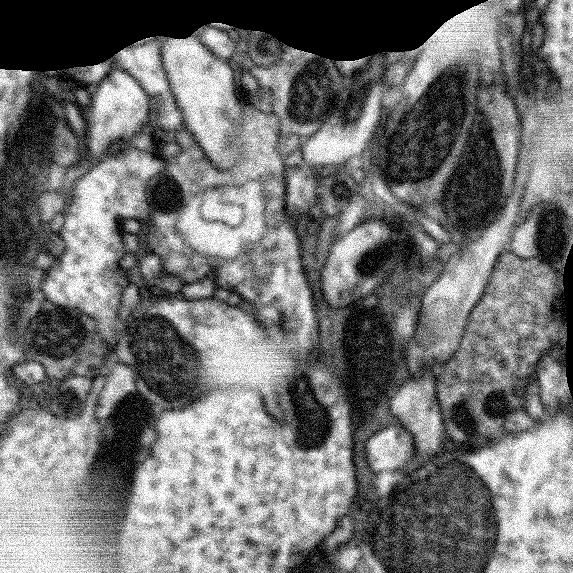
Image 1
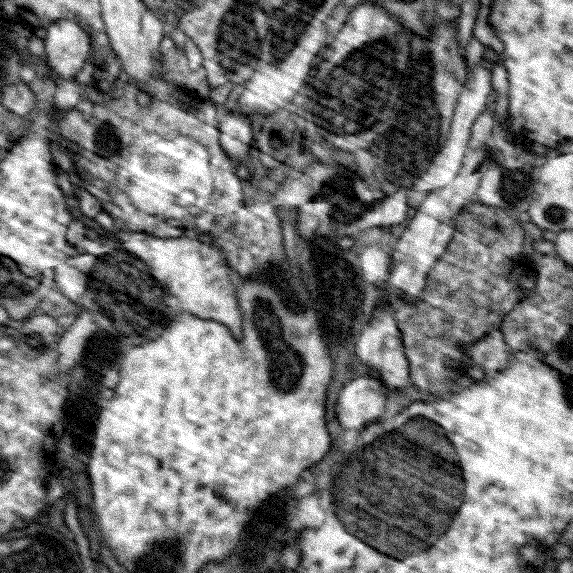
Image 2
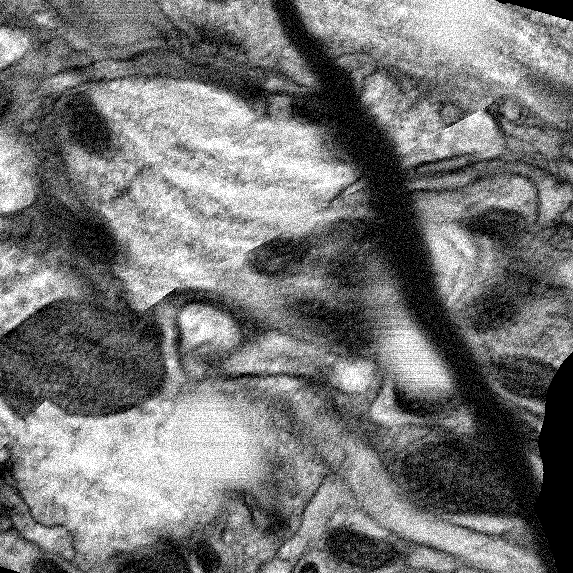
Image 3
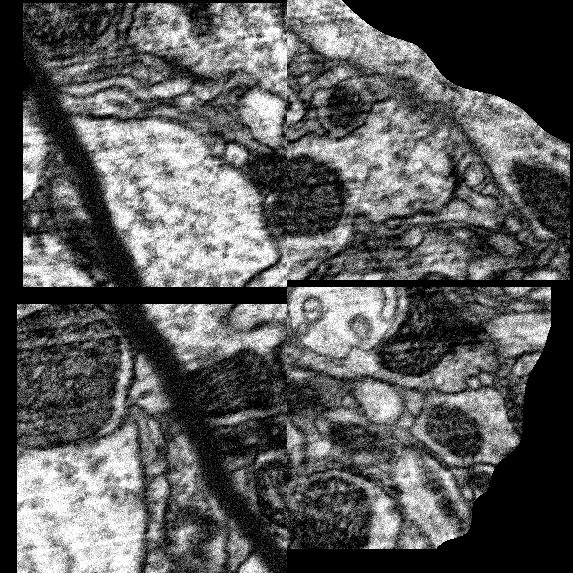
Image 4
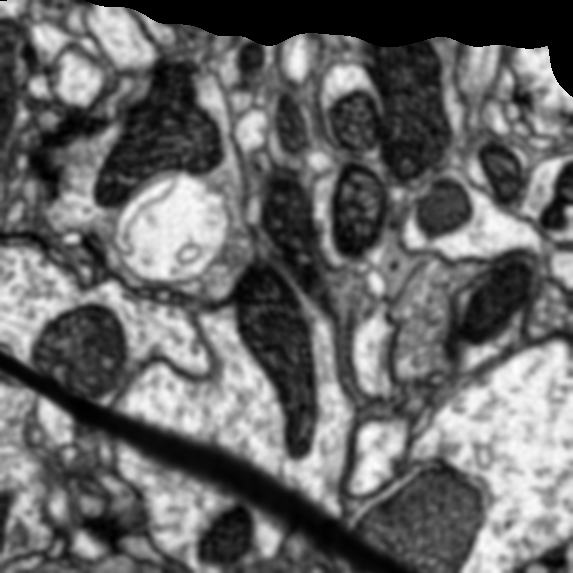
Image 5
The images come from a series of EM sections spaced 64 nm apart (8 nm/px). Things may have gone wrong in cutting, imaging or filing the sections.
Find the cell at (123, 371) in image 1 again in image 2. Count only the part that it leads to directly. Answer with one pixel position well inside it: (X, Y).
(73, 344)

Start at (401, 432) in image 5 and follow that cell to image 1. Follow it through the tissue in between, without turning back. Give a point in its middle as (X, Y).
(390, 449)

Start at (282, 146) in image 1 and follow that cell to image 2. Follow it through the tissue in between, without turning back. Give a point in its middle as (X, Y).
(219, 95)

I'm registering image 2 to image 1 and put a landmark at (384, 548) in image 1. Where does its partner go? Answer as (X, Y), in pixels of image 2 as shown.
(348, 507)

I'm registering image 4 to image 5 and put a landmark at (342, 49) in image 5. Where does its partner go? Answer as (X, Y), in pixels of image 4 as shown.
(408, 538)

